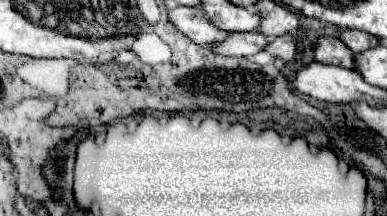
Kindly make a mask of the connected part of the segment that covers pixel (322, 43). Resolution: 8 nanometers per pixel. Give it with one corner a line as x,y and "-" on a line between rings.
322,36
322,38
318,38
314,58
320,64
334,64
334,66
342,66
342,68
354,68
356,54
342,40

